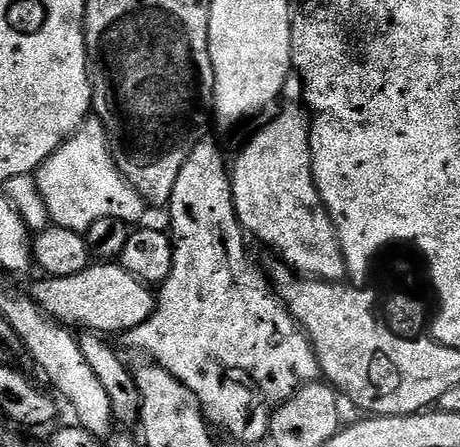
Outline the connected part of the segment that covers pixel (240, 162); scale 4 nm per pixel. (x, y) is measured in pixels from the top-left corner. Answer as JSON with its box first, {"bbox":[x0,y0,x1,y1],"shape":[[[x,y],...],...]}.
{"bbox":[231,107,347,283],"shape":[[[285,107],[278,117],[273,117],[245,146],[241,149],[241,154],[237,157],[237,162],[231,165],[231,180],[233,183],[233,206],[237,212],[237,220],[241,222],[241,228],[245,230],[250,238],[258,237],[265,245],[270,245],[275,252],[278,253],[280,260],[288,265],[290,269],[296,271],[298,274],[304,275],[310,279],[318,281],[332,281],[334,283],[341,283],[346,280],[347,274],[345,272],[345,256],[341,250],[341,244],[337,238],[337,232],[333,226],[333,220],[329,218],[328,211],[325,210],[325,205],[321,201],[319,191],[313,182],[313,160],[311,159],[311,151],[309,150],[309,122],[310,118],[307,116],[306,110],[301,107]]]}

